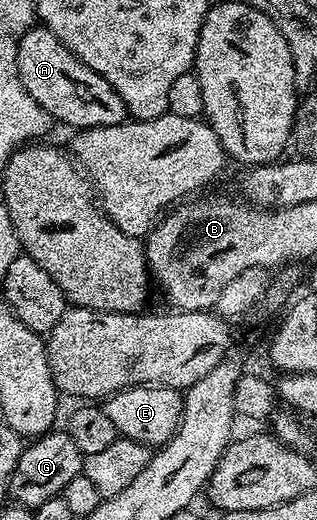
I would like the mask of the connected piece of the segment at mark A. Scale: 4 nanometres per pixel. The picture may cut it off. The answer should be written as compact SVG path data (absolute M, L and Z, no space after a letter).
M36 26L23 35L17 46L17 74L37 106L49 110L53 119L60 125L68 124L71 130L117 126L128 119L121 94L101 74L89 70L48 28Z

